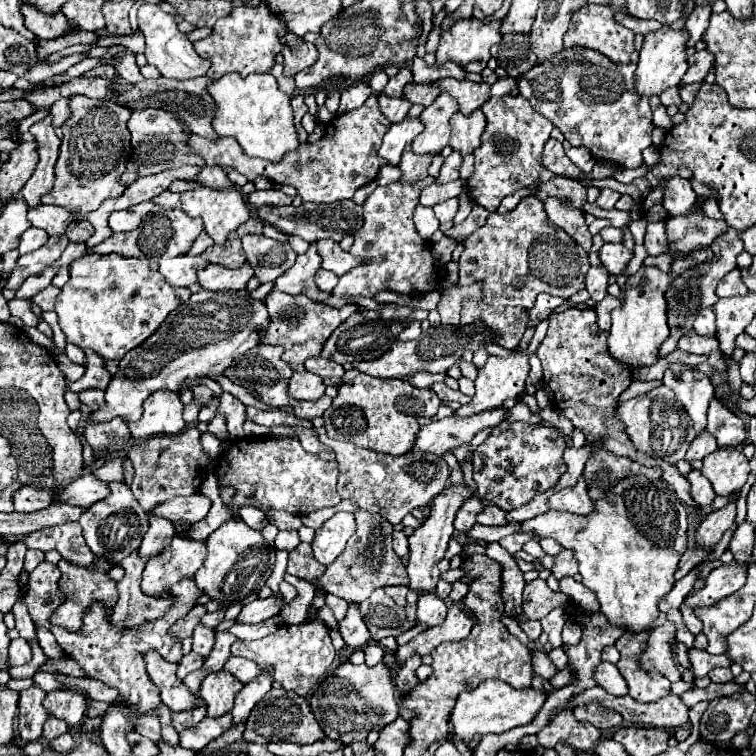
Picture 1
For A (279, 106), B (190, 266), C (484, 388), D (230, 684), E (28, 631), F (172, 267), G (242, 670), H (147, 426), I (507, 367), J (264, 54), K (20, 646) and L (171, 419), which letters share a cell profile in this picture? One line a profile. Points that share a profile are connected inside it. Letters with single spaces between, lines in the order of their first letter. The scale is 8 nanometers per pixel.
A
B F
C I
D
E
G
H L
J
K

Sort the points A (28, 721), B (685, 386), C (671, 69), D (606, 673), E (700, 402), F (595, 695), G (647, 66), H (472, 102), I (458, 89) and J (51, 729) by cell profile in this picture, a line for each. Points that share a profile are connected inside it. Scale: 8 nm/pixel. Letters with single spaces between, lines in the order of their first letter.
A
B E
C G
D
F
H I
J

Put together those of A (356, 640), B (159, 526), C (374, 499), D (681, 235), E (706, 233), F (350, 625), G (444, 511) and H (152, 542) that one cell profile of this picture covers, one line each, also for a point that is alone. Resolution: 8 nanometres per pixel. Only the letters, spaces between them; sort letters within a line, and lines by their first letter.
A F
B H
C
D E
G

